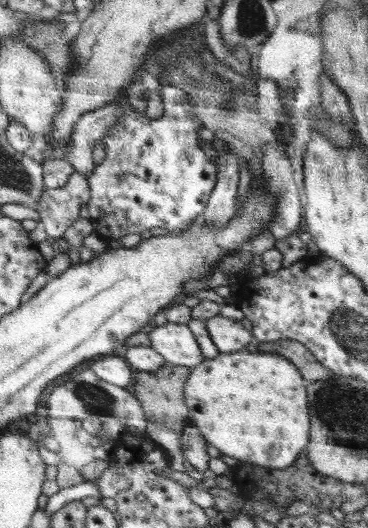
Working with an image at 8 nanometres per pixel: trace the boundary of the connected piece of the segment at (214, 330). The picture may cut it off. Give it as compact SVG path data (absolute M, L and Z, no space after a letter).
M220 314L206 320L207 331L220 353L242 350L250 342L250 332L242 328L241 322L228 319Z

